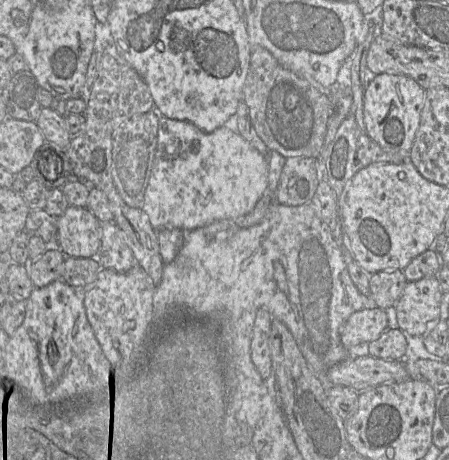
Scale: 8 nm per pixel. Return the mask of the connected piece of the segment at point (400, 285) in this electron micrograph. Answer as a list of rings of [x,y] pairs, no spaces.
[[[402,270],[376,272],[370,278],[370,297],[378,308],[395,306],[407,282]]]

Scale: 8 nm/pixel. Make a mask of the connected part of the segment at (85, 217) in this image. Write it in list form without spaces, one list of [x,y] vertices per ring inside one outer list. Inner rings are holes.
[[[68,206],[57,217],[55,243],[69,257],[91,258],[101,242],[100,221],[86,207]]]

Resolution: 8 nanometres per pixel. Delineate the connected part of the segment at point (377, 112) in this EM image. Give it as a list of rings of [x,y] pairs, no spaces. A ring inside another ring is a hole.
[[[378,74],[369,82],[364,93],[364,123],[366,134],[382,148],[410,151],[420,123],[426,90],[410,77]]]

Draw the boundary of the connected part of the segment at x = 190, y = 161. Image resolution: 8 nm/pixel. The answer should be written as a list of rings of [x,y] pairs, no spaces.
[[[161,117],[157,150],[141,209],[157,231],[166,228],[189,231],[218,220],[235,219],[248,214],[267,193],[267,187],[266,157],[238,132],[223,126],[206,133],[190,122]]]

